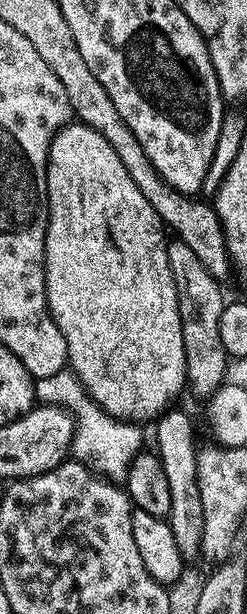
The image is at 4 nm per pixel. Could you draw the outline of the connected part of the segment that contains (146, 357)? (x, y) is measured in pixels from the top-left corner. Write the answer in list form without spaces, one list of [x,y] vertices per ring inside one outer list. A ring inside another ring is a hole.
[[[68,122],[57,131],[52,138],[52,143],[48,146],[48,233],[46,234],[46,246],[44,247],[44,273],[46,274],[46,290],[48,291],[48,311],[52,314],[52,320],[58,326],[58,330],[62,330],[62,334],[66,338],[66,350],[68,351],[68,364],[70,365],[76,376],[84,383],[84,389],[88,391],[94,403],[117,420],[126,420],[129,422],[141,422],[140,420],[151,421],[153,418],[159,417],[160,413],[172,402],[170,401],[178,392],[178,388],[183,387],[184,377],[188,371],[186,366],[186,354],[184,353],[184,335],[182,334],[182,318],[180,317],[180,307],[178,306],[178,294],[176,293],[176,283],[172,277],[170,270],[170,262],[168,261],[169,241],[164,240],[164,232],[166,233],[166,225],[161,220],[159,214],[154,210],[154,206],[150,206],[150,202],[146,202],[146,198],[142,194],[142,190],[138,190],[138,186],[134,182],[134,178],[126,170],[126,166],[122,166],[122,158],[118,158],[118,154],[114,154],[114,146],[110,146],[110,142],[106,142],[106,138],[102,138],[102,134],[98,134],[98,130],[94,130],[89,124],[79,122]]]

